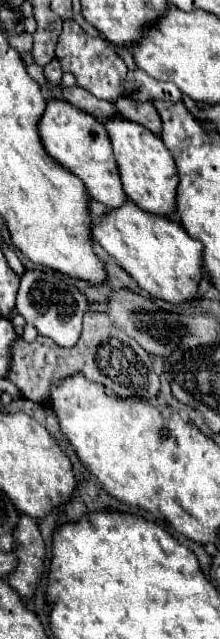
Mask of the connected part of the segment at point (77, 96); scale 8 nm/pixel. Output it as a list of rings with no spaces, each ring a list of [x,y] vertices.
[[[72,86],[72,88],[64,88],[62,90],[62,96],[66,102],[70,102],[72,106],[96,116],[96,118],[102,118],[102,122],[106,122],[108,118],[114,118],[118,116],[118,110],[116,110],[116,104],[114,102],[108,102],[108,100],[100,100],[88,92],[84,92],[80,86]]]

